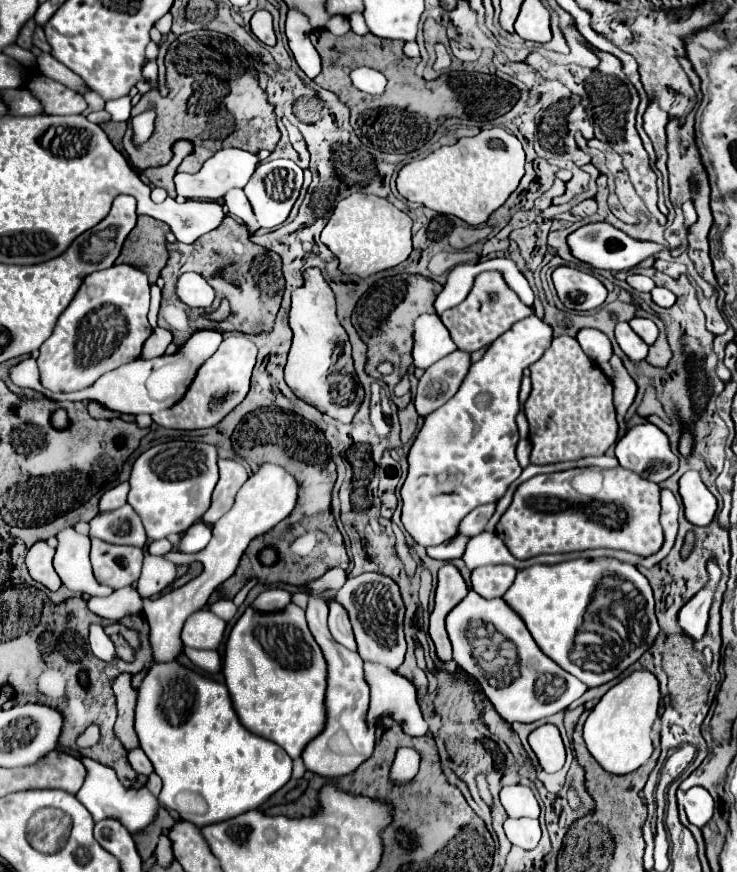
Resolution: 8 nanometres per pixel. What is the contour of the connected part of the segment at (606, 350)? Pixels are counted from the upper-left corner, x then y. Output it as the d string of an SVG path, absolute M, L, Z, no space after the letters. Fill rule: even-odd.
M581 328L575 338L577 338L579 346L583 348L583 352L585 352L595 364L607 362L607 360L613 356L611 342L609 342L609 338L607 338L601 330Z

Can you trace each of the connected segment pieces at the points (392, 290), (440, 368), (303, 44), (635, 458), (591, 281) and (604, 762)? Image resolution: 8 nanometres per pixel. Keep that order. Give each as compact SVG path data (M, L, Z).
M397 274L391 278L381 278L375 282L363 300L359 300L355 314L357 314L357 328L361 340L367 344L367 364L365 372L373 378L381 378L377 366L383 360L389 360L399 374L407 374L411 366L411 350L413 350L413 322L421 314L435 314L433 302L437 298L437 284L425 276L415 274Z
M455 350L453 354L441 358L419 380L419 388L415 394L415 408L419 416L427 416L433 410L441 408L453 394L459 390L467 370L471 366L471 356L467 352Z
M287 12L287 22L285 22L285 34L289 40L289 48L299 64L299 68L309 76L315 78L321 72L321 58L315 50L315 46L309 40L311 34L311 24L307 24L305 16L299 16L299 12Z
M649 422L627 430L615 444L615 458L623 468L657 484L667 480L679 468L679 458L671 452L665 432Z
M559 266L553 270L553 282L559 300L569 310L595 310L607 298L607 288L593 274L577 268Z
M635 670L615 684L591 710L583 726L587 750L609 774L629 774L643 766L653 754L651 726L659 718L659 680L649 670Z

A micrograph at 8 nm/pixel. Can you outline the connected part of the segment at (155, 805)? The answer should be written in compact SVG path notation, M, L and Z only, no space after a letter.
M81 758L81 760L87 768L87 776L85 776L81 790L77 792L77 800L91 812L95 822L113 818L113 820L119 820L131 834L139 834L155 820L157 810L159 810L159 800L145 786L139 790L125 788L119 782L119 778L112 768L101 764L101 762L95 762L91 758Z

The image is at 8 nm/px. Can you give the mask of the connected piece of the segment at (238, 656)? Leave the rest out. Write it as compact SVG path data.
M289 604L281 612L259 612L247 608L229 632L223 656L223 676L227 670L227 688L233 700L233 708L241 724L257 736L277 742L293 760L297 760L303 748L313 740L325 726L325 686L327 686L327 664L321 648L313 640L303 610Z

